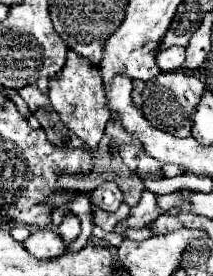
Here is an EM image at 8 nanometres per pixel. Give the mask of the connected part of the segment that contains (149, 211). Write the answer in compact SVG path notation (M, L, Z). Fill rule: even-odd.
M143 192L139 204L137 204L135 208L131 208L127 220L119 222L113 232L125 236L125 230L127 230L127 228L137 228L137 230L139 230L139 228L145 228L145 226L149 226L151 222L155 222L157 216L159 216L157 196L151 194L151 192Z

